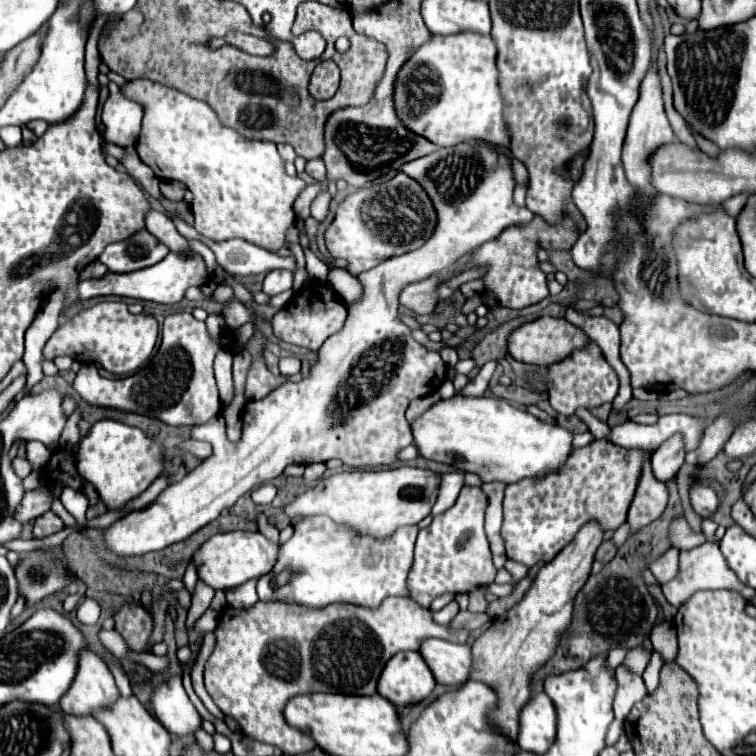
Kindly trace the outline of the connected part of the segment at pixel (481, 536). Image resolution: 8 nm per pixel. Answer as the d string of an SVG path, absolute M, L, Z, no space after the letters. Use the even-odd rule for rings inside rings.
M463 487L461 495L457 499L457 503L445 511L443 515L433 517L431 525L419 531L415 543L415 561L409 573L409 583L407 587L411 589L411 599L415 599L419 605L429 607L431 601L443 593L465 593L469 591L473 585L489 585L495 581L497 569L491 561L491 551L489 551L489 543L483 531L483 515L485 515L485 507L487 507L487 497L481 491L481 487Z

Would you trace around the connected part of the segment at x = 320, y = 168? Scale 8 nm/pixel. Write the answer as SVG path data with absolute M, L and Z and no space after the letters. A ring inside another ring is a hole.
M311 159L307 161L307 167L305 171L315 179L315 181L321 181L325 177L325 163L321 159Z

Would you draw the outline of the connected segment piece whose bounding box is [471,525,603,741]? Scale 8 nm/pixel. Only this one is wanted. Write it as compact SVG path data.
M587 525L587 529L583 529L583 533L579 533L579 537L575 537L575 541L567 545L551 565L539 569L525 597L505 615L493 619L493 625L473 643L475 673L471 673L471 679L491 685L499 693L499 709L491 713L491 723L513 741L519 733L521 709L531 699L533 673L555 655L561 637L569 629L575 595L591 573L593 555L601 545L601 539L603 533L599 533L595 525Z

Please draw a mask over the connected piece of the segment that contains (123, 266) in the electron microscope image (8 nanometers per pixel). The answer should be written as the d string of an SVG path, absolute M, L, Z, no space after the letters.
M139 229L129 239L107 245L99 261L113 273L129 273L159 263L167 253L169 247L165 243L161 243L147 229Z

